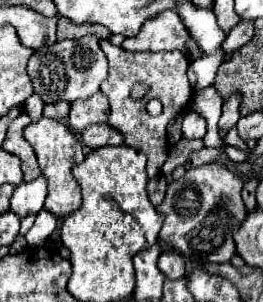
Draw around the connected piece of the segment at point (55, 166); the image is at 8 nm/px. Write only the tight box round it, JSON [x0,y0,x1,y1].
[24,117,84,217]

